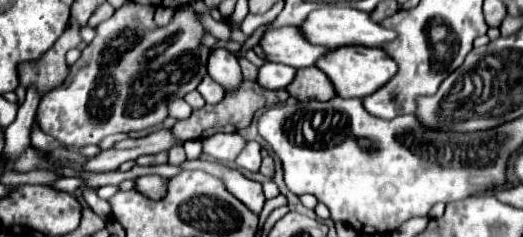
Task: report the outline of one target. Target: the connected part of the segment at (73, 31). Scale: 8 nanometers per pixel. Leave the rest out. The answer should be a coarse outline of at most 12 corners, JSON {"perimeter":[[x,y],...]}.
{"perimeter":[[71,20],[41,60],[19,64],[19,82],[41,96],[67,74],[65,54],[81,42]]}

